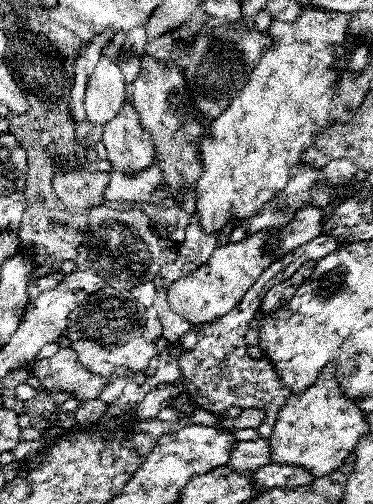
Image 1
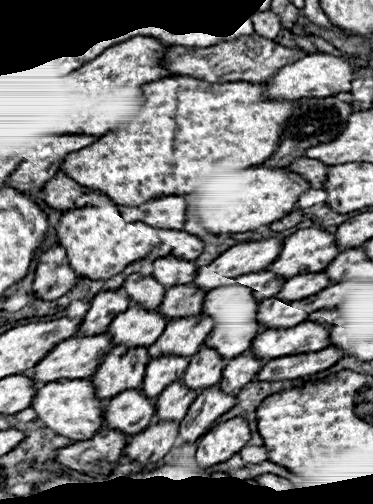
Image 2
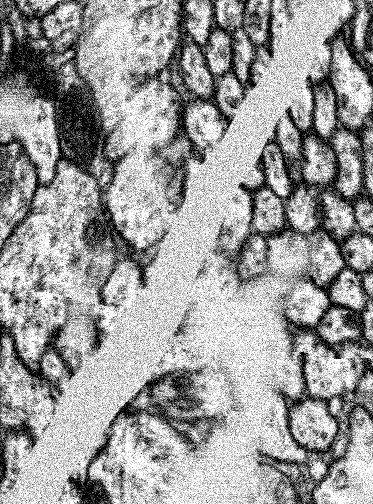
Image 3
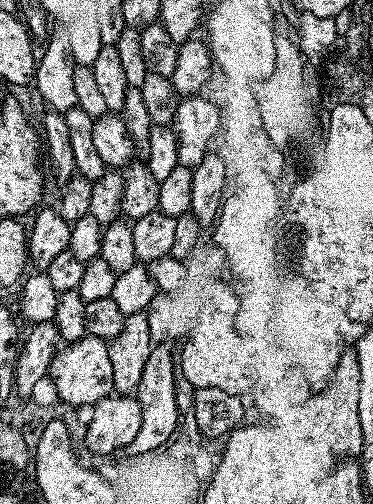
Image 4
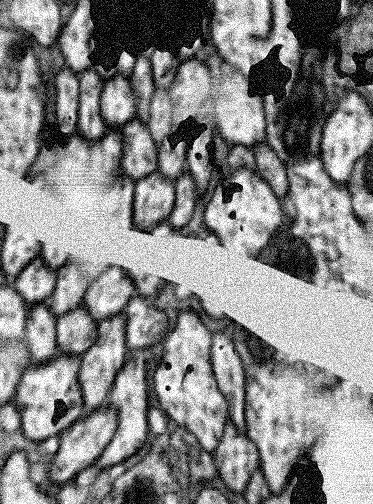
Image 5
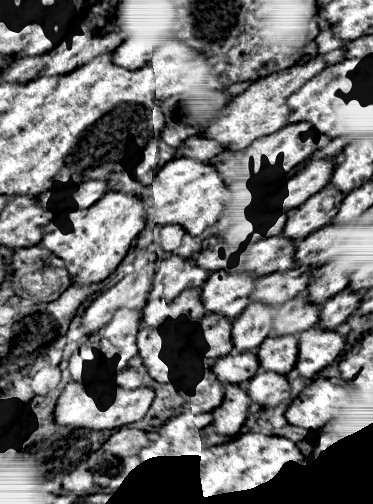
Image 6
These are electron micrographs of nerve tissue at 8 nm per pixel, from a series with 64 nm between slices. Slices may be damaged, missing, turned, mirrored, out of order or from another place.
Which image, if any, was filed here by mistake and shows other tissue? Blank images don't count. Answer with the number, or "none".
1

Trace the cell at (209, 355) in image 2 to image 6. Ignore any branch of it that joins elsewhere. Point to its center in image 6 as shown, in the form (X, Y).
(296, 314)

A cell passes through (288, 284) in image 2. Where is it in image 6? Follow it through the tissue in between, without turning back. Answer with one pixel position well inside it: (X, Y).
(354, 204)

